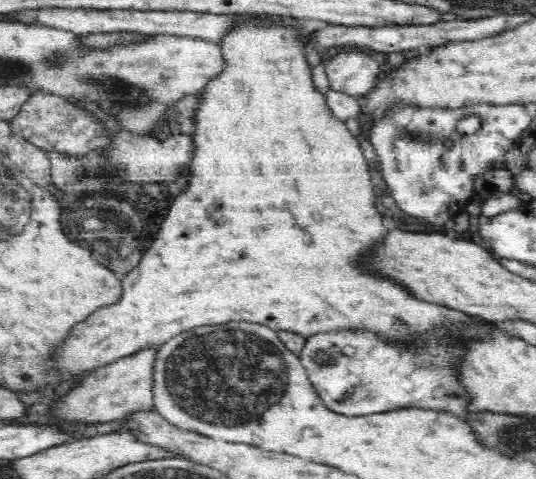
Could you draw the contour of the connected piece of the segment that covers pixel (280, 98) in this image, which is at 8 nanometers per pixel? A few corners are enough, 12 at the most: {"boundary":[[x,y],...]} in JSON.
{"boundary":[[236,28],[196,176],[46,376],[230,321],[466,315],[362,280],[367,159],[297,42]]}

